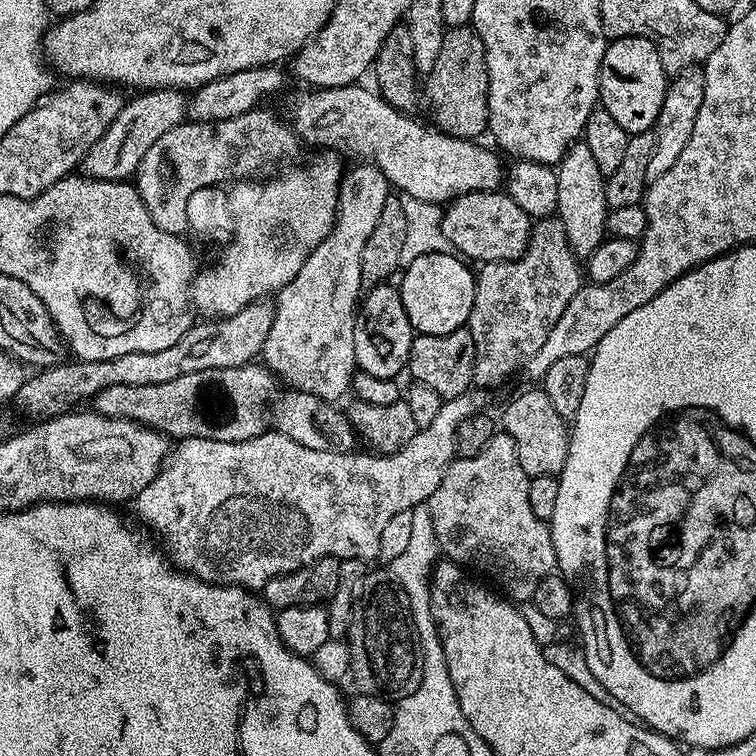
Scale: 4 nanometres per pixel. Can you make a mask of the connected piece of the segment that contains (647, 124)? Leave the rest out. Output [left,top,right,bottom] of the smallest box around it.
[599,36,670,134]

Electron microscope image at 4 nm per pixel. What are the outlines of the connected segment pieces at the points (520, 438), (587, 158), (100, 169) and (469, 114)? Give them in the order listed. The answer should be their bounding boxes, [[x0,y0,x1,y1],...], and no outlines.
[[502,390,569,476],[555,142,610,258],[83,88,188,181],[426,26,488,141]]

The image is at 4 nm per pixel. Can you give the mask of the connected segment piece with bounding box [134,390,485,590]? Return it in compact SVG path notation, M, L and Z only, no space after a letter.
M469 390L463 392L458 398L443 401L440 411L435 415L434 422L431 422L430 426L416 431L414 438L410 438L410 442L406 442L406 446L402 446L397 452L387 454L369 454L367 451L364 451L365 453L360 452L361 450L340 453L307 449L298 441L292 441L275 430L266 430L261 436L255 436L246 442L214 442L210 438L181 440L169 451L168 459L164 461L164 466L154 478L154 482L150 482L150 486L146 486L146 490L137 494L134 501L136 516L145 524L145 526L143 525L145 529L152 528L153 533L151 532L151 535L162 545L167 559L181 572L186 572L190 576L197 576L199 580L204 580L207 584L221 584L227 588L260 590L263 589L266 582L270 582L270 578L285 576L294 570L305 568L307 564L312 564L318 558L326 558L327 556L333 556L338 561L363 560L372 562L372 559L375 561L380 554L379 540L382 538L382 530L385 529L386 522L399 511L414 509L419 504L427 502L434 494L434 490L438 490L448 465L458 456L456 432L461 424L471 421L472 417L483 409L480 407L484 404L484 396L483 391Z

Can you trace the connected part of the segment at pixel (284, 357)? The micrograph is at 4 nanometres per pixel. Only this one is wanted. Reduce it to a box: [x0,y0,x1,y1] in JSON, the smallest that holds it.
[262,162,390,402]

